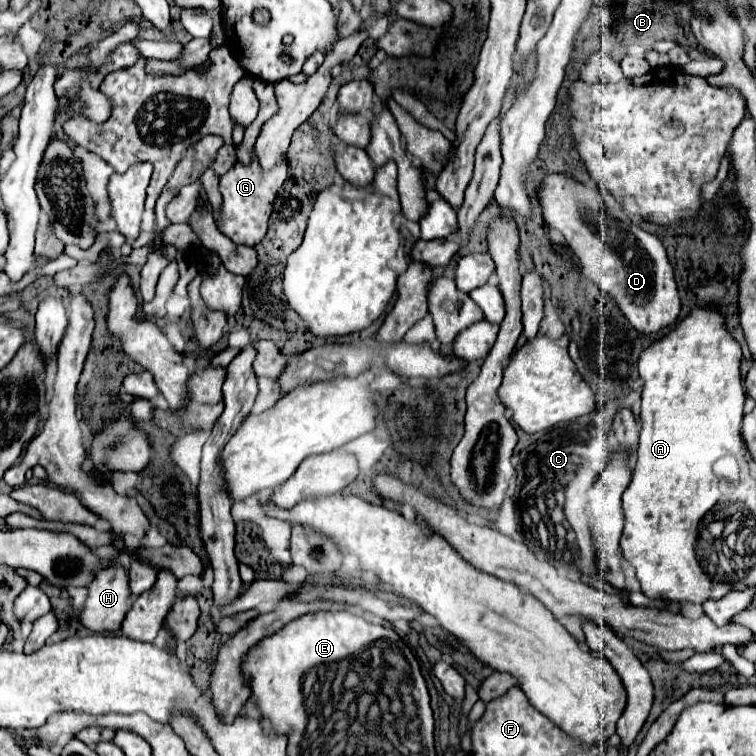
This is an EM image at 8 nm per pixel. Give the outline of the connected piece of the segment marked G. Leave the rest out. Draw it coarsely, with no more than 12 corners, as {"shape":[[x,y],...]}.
{"shape":[[256,153],[218,183],[212,215],[236,245],[254,247],[268,231],[286,159],[268,171]]}

